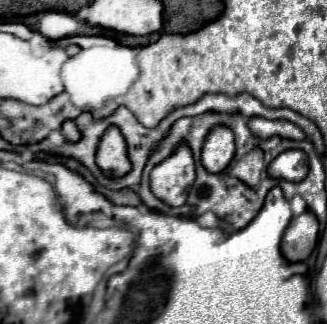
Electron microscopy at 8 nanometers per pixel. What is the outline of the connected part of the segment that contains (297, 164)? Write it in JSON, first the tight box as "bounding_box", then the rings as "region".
{"bounding_box":[268,150,308,180],"region":[[[288,150],[272,160],[268,166],[272,178],[282,180],[304,180],[308,174],[308,154],[304,150]]]}

